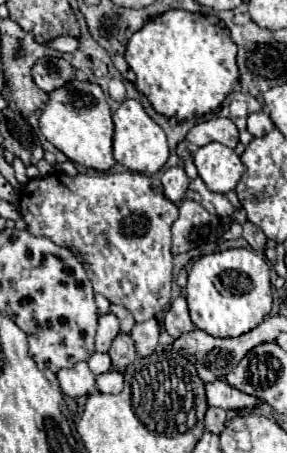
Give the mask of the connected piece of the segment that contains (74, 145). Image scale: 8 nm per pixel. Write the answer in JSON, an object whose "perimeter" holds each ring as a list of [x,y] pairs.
{"perimeter":[[[74,80],[74,82],[66,82],[66,86],[60,86],[58,90],[52,90],[48,94],[48,102],[40,112],[38,124],[42,136],[58,150],[62,150],[72,162],[100,172],[108,170],[114,164],[114,156],[112,156],[114,124],[112,124],[110,106],[98,84]]]}

